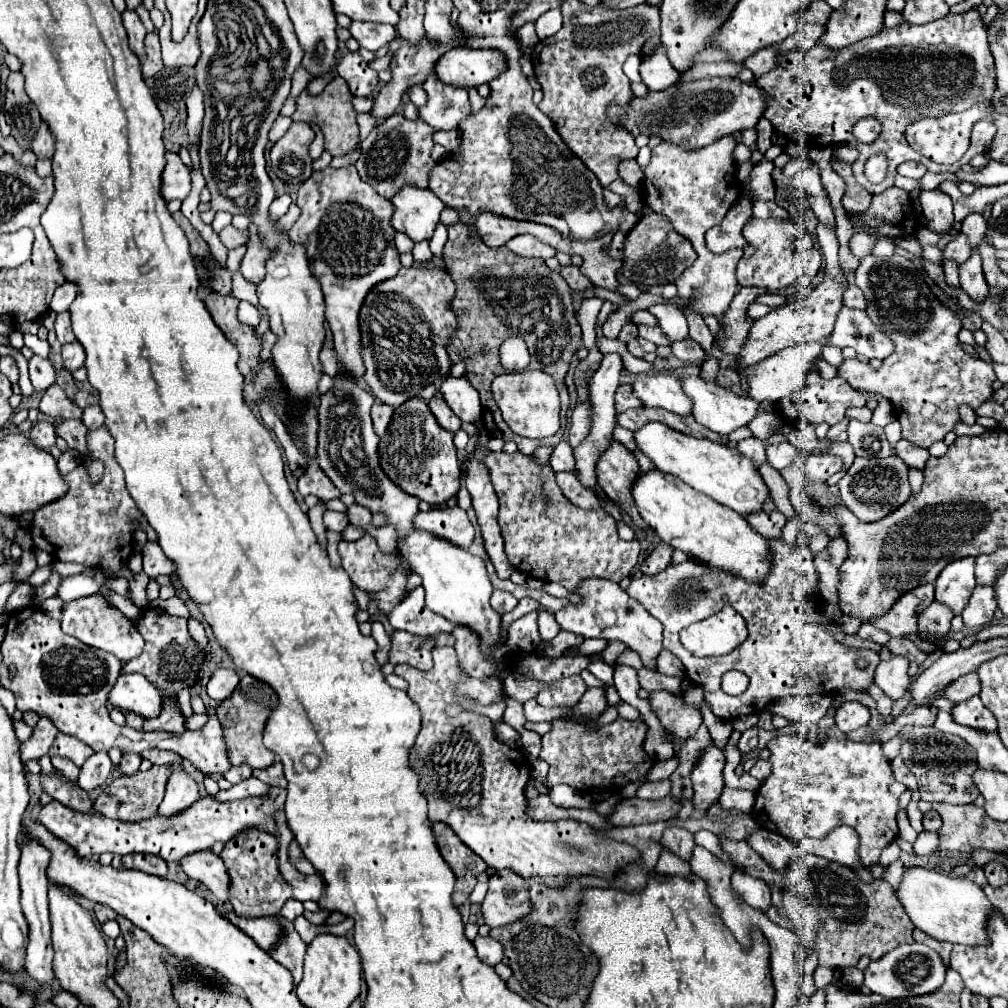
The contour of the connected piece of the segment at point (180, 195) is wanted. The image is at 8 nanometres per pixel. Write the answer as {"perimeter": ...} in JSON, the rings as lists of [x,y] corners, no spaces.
{"perimeter":[[[166,152],[166,166],[162,172],[162,186],[160,186],[160,196],[170,202],[174,198],[184,200],[190,192],[190,170],[184,166],[178,154]]]}

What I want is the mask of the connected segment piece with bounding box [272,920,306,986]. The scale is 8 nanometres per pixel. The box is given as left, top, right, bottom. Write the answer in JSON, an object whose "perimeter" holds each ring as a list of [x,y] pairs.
{"perimeter":[[[280,920],[284,928],[284,938],[280,940],[280,946],[272,952],[272,956],[290,970],[294,978],[294,986],[302,980],[302,966],[304,966],[304,954],[306,954],[306,944],[300,940],[298,932],[294,930],[294,924],[288,920]]]}

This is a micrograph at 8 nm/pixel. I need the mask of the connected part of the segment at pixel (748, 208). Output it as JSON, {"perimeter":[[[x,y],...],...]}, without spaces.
{"perimeter":[[[738,198],[728,210],[726,218],[720,222],[720,226],[714,226],[706,234],[706,246],[712,254],[722,254],[732,248],[744,250],[748,242],[742,238],[742,226],[752,218],[752,202],[748,198]]]}

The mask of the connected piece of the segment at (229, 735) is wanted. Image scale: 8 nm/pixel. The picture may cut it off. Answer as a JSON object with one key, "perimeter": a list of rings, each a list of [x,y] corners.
{"perimeter":[[[248,674],[242,676],[242,680],[240,680],[238,688],[232,692],[232,696],[228,696],[226,700],[222,700],[218,704],[216,714],[222,724],[224,742],[226,742],[228,758],[232,764],[248,764],[250,768],[268,768],[274,762],[274,754],[262,744],[262,728],[274,706],[276,706],[274,690],[268,684],[256,680]]]}

